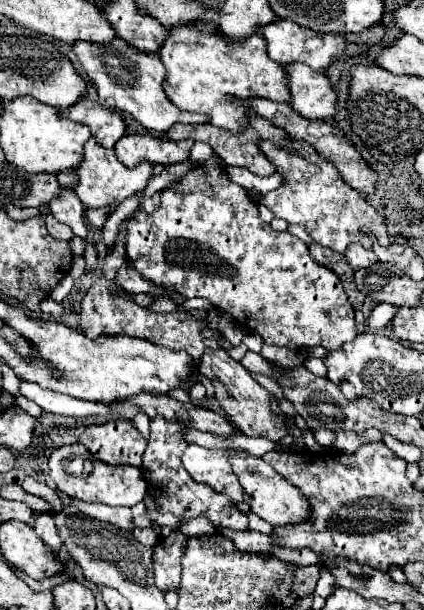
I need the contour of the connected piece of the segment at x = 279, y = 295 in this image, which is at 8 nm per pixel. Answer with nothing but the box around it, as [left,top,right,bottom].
[127,159,357,351]

